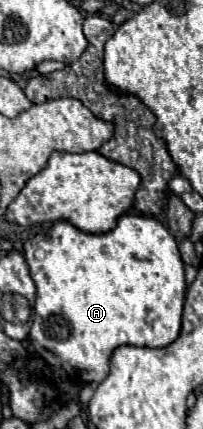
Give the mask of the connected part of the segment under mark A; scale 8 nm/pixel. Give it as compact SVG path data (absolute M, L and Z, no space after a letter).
M123 214L117 226L105 234L87 234L71 222L59 220L47 232L31 238L23 250L29 274L37 288L37 318L33 320L29 342L39 356L49 364L65 368L71 378L103 382L109 374L111 354L115 348L125 344L163 348L177 340L187 292L185 264L175 238L159 220L141 214Z

